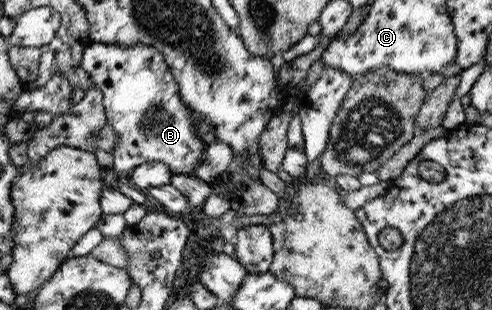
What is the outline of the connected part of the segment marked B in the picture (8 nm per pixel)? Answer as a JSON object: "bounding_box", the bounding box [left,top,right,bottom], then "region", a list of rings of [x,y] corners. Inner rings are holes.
{"bounding_box":[80,42,207,177],"region":[[[91,42],[83,51],[80,69],[90,78],[95,89],[103,95],[102,107],[105,115],[105,124],[115,131],[117,142],[111,151],[113,156],[112,169],[117,177],[127,175],[130,170],[149,161],[157,161],[167,165],[172,175],[195,175],[195,165],[201,161],[201,155],[207,145],[195,134],[195,125],[192,116],[195,113],[181,102],[178,95],[176,79],[170,74],[169,67],[163,57],[155,49],[135,43],[130,47],[121,45],[107,45]]]}

